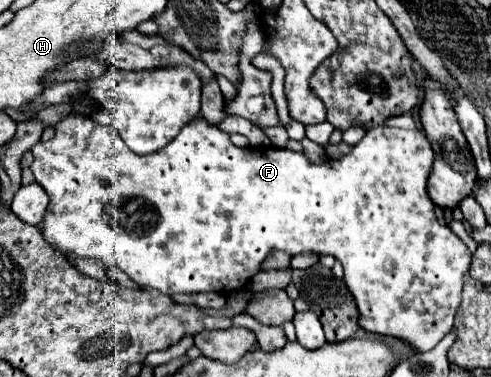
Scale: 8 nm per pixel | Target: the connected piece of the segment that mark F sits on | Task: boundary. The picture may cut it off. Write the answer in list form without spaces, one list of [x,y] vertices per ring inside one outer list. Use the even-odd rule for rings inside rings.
[[[77,112],[65,116],[65,118],[63,118],[61,122],[57,122],[53,128],[55,128],[55,136],[53,136],[49,142],[43,142],[43,140],[41,140],[41,142],[37,142],[37,144],[31,148],[31,152],[33,152],[31,172],[35,174],[35,182],[37,182],[39,186],[43,186],[43,190],[49,194],[49,206],[47,206],[47,212],[45,212],[45,216],[43,216],[43,222],[41,222],[41,234],[43,234],[43,238],[45,238],[55,250],[59,250],[63,256],[67,256],[67,258],[97,258],[97,260],[103,262],[105,268],[111,268],[111,266],[121,268],[121,270],[123,270],[133,282],[137,282],[141,288],[155,288],[155,290],[159,290],[161,294],[171,296],[171,294],[193,294],[193,292],[221,292],[221,294],[225,294],[225,292],[243,288],[243,286],[245,286],[245,284],[247,284],[247,282],[261,270],[261,262],[263,262],[263,260],[267,258],[267,254],[273,252],[273,250],[283,250],[283,252],[287,252],[287,254],[291,254],[291,256],[297,256],[297,254],[303,254],[303,252],[315,252],[315,254],[319,254],[319,256],[321,256],[321,254],[329,254],[329,256],[333,256],[335,260],[339,260],[339,262],[343,264],[343,270],[345,270],[343,280],[345,280],[347,288],[351,290],[351,294],[355,296],[357,308],[361,310],[361,328],[365,328],[365,330],[369,330],[369,332],[385,334],[385,336],[397,336],[397,338],[403,338],[403,340],[409,342],[417,352],[427,352],[427,350],[435,348],[437,342],[451,330],[451,326],[453,326],[453,318],[455,318],[455,312],[457,312],[457,306],[461,304],[463,276],[465,276],[467,270],[469,270],[471,254],[469,254],[465,242],[463,242],[457,234],[453,234],[451,228],[441,226],[441,224],[437,222],[437,216],[435,216],[435,204],[433,204],[433,200],[431,200],[429,194],[427,194],[427,180],[429,180],[429,172],[431,172],[431,168],[433,168],[435,152],[433,152],[433,146],[431,146],[429,138],[425,136],[423,130],[417,130],[417,128],[413,128],[413,130],[403,130],[403,128],[391,128],[391,126],[381,124],[381,126],[375,126],[375,128],[367,130],[365,138],[363,138],[359,144],[355,144],[353,150],[351,150],[347,156],[343,156],[343,158],[339,158],[339,160],[325,160],[325,162],[321,162],[321,164],[313,164],[313,162],[307,160],[305,154],[301,154],[301,152],[293,152],[293,150],[287,150],[287,148],[265,148],[265,150],[261,150],[261,148],[251,148],[251,146],[249,146],[249,148],[237,148],[237,146],[229,140],[229,134],[227,134],[227,132],[223,132],[221,128],[209,124],[203,116],[195,116],[191,122],[187,122],[187,124],[183,126],[183,130],[177,134],[177,138],[175,138],[169,146],[165,146],[165,150],[159,150],[159,154],[149,154],[149,156],[133,154],[133,152],[125,146],[123,138],[117,134],[117,130],[115,130],[113,126],[103,126],[103,124],[91,120],[89,116],[83,116],[83,114],[77,114]]]

